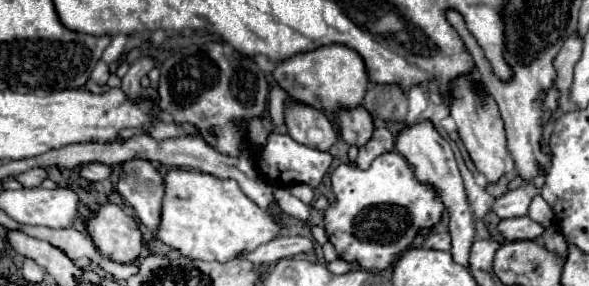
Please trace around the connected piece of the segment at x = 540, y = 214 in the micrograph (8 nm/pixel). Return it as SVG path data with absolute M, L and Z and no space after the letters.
M535 195L529 207L529 217L537 223L541 223L543 227L549 227L553 223L553 213L551 207L545 203L545 199L541 199L541 195Z

